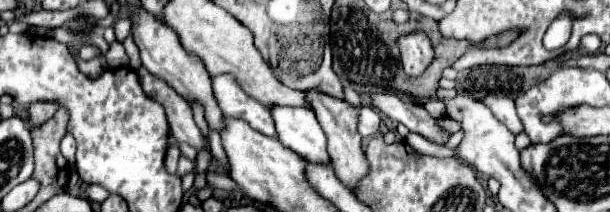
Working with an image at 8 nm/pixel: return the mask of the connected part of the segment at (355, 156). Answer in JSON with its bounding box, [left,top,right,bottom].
[304,90,368,186]

